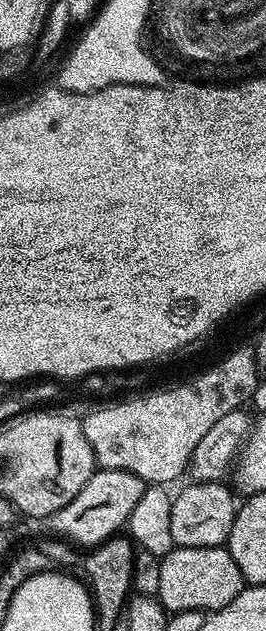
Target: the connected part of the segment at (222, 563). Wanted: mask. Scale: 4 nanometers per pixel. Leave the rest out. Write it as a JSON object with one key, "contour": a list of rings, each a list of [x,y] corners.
{"contour":[[[173,547],[159,561],[161,574],[156,596],[165,613],[182,610],[198,610],[205,614],[217,612],[222,606],[234,602],[246,581],[238,562],[229,554],[227,547],[219,548],[178,548]]]}

